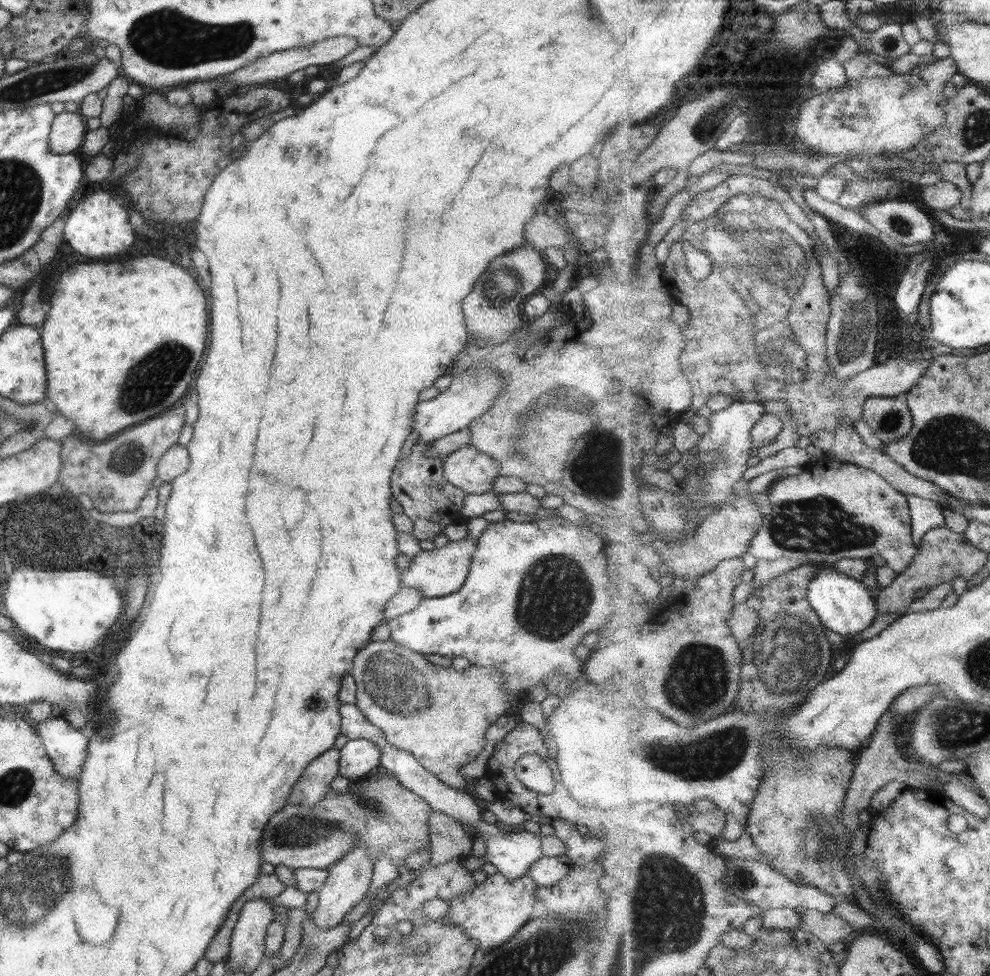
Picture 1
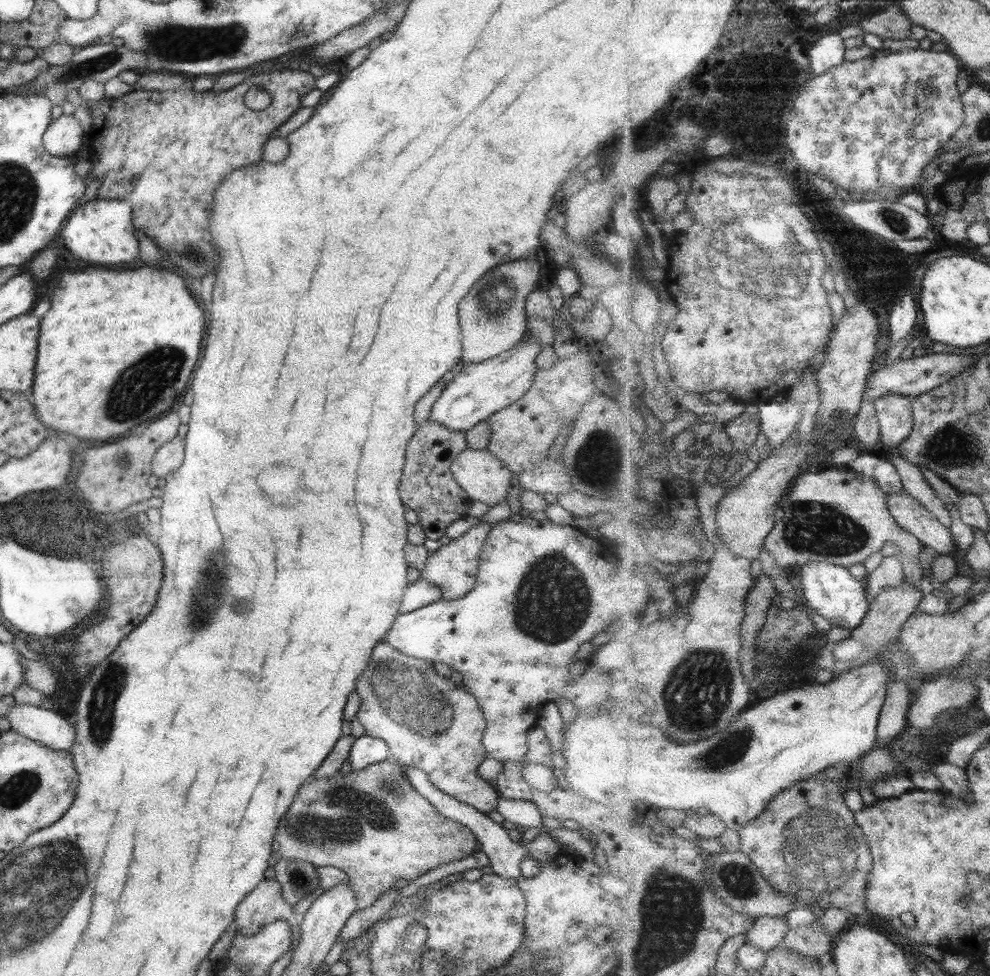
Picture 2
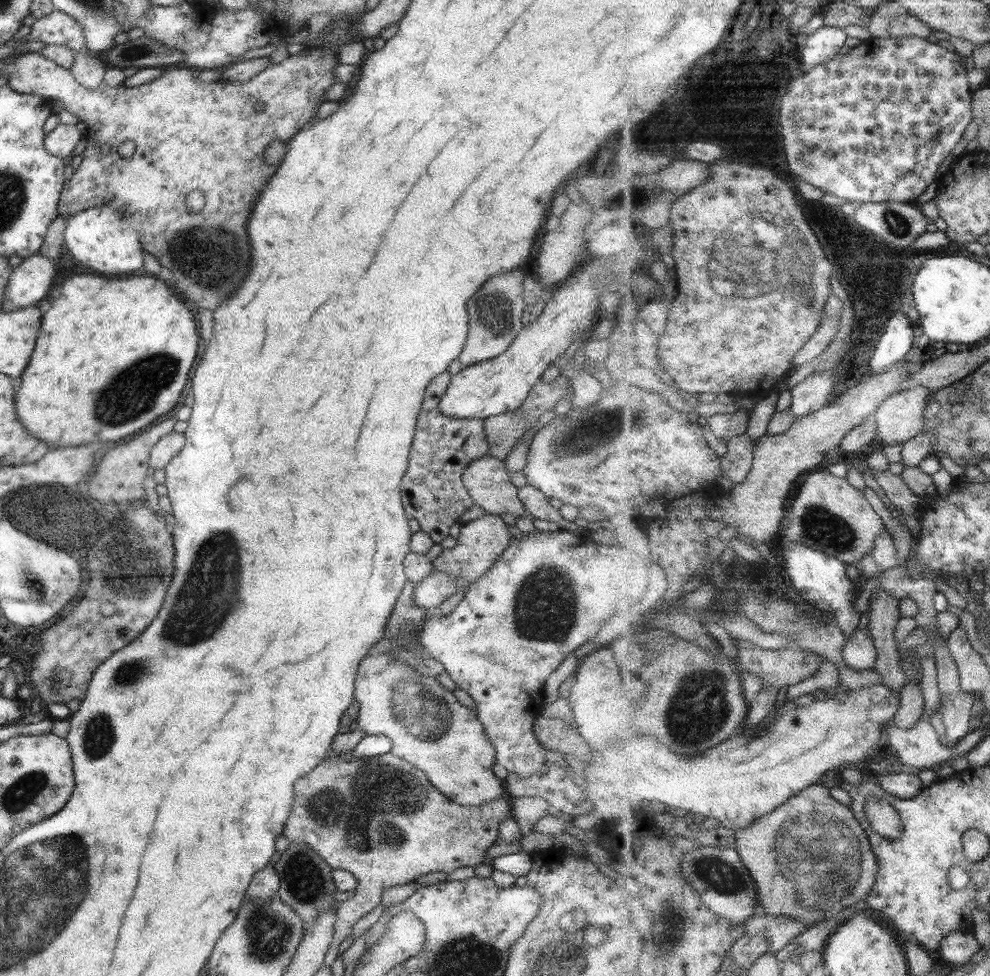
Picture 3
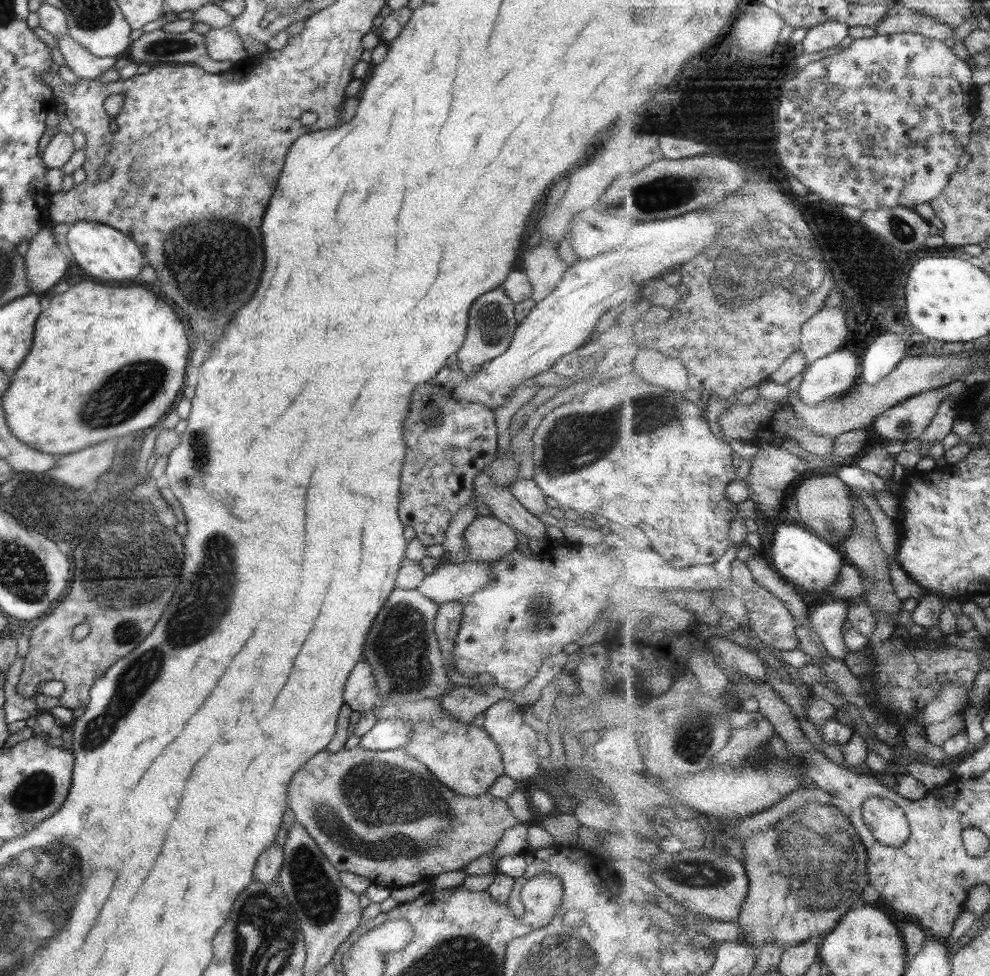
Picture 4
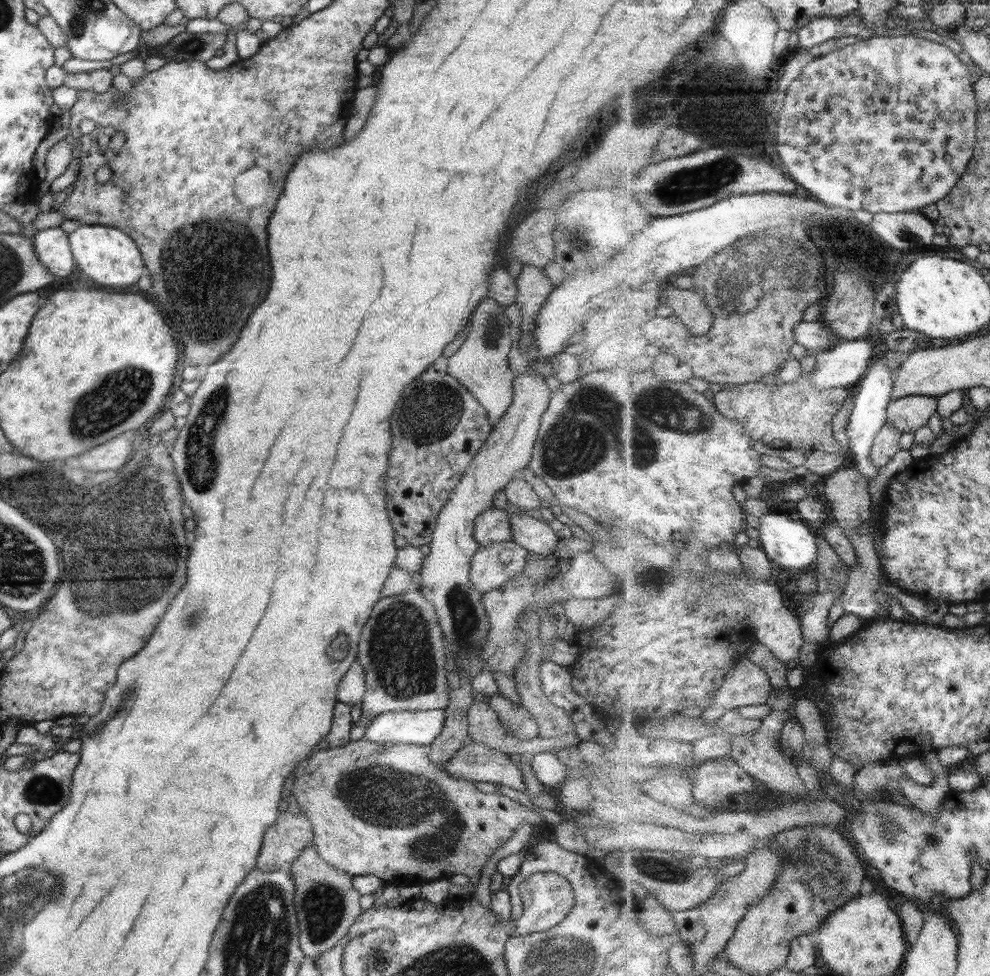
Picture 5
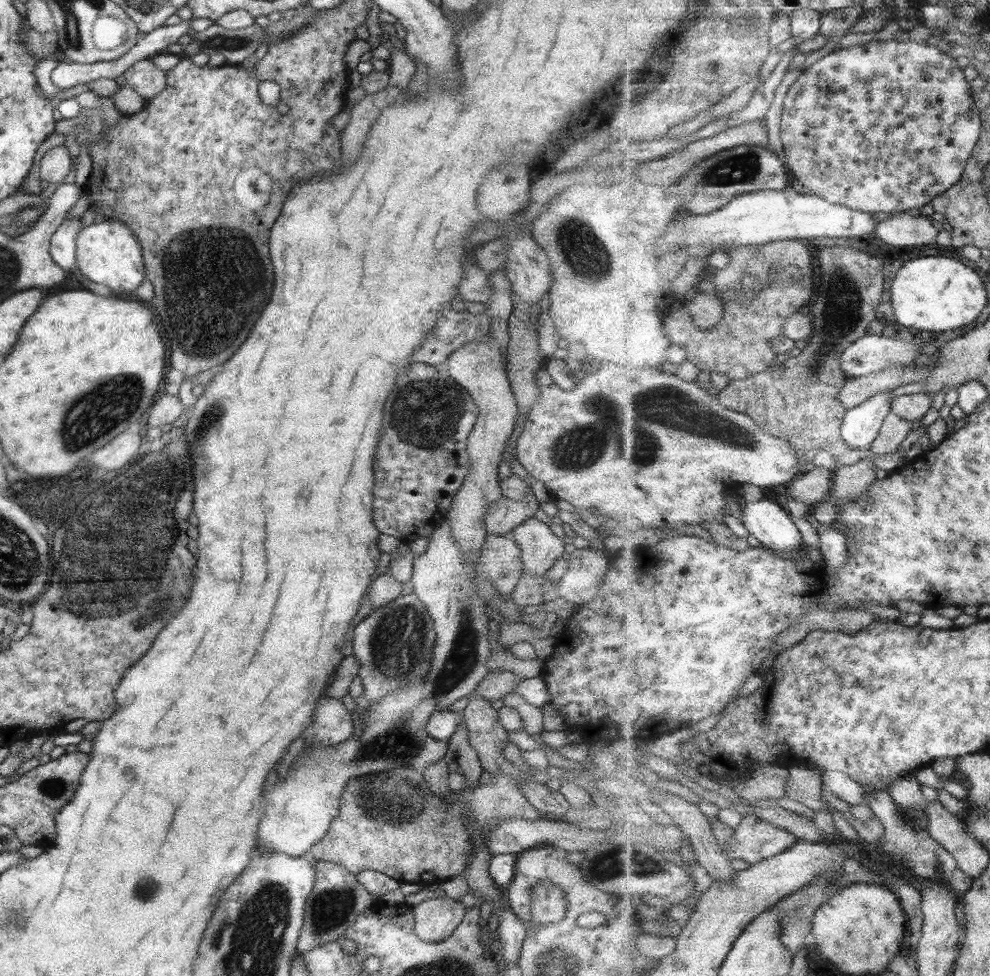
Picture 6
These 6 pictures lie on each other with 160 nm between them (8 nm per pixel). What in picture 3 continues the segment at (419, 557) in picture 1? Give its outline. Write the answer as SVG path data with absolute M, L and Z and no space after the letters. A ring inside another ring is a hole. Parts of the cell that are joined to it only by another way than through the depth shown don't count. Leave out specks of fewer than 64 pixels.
M485 514L476 520L471 520L463 526L459 526L459 528L456 546L449 548L449 550L442 550L441 554L430 562L433 570L453 577L457 581L457 587L459 587L457 592L448 596L439 607L434 609L437 615L446 615L459 604L459 601L464 597L467 587L489 570L493 561L503 553L503 550L509 544L509 540L511 540L507 526L502 522L500 516Z

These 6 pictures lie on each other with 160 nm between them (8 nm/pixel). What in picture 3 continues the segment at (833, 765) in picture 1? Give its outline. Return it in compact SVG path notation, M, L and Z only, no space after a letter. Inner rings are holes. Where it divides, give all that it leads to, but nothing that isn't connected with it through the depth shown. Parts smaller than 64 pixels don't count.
M817 782L798 792L772 813L762 816L747 828L736 831L736 849L758 886L760 906L757 912L787 915L803 921L809 928L827 919L839 921L843 910L858 909L851 906L859 904L863 906L876 886L880 864L873 852L871 840L853 816L852 808L835 800L829 792L826 783Z

